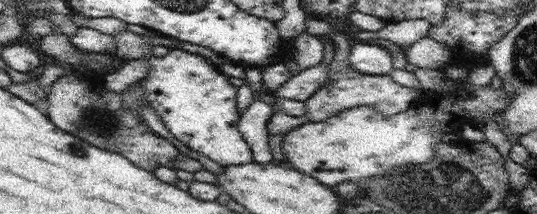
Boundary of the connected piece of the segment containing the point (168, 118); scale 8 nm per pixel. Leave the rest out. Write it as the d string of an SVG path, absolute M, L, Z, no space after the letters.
M151 47L145 55L149 73L141 79L145 99L151 109L163 119L163 125L177 139L177 143L189 147L195 153L209 157L219 165L243 165L253 163L253 153L239 133L237 113L237 87L233 87L217 65L205 57L181 49L169 49L163 57L153 57Z

